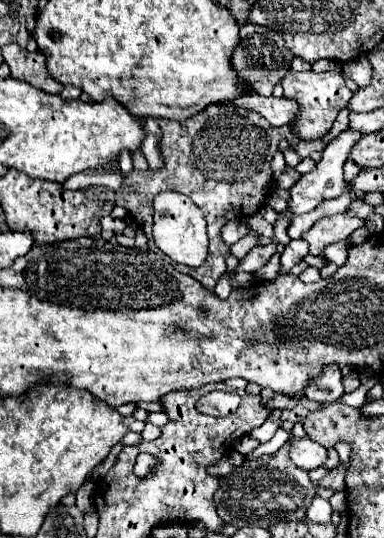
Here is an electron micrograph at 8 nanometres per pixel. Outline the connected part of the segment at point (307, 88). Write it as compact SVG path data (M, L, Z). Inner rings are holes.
M310 70L308 72L288 72L280 84L284 88L284 96L298 102L300 112L294 120L292 132L294 136L298 136L298 140L306 140L306 142L324 138L330 132L338 112L352 98L352 92L344 84L344 78L340 72L322 72L322 74L316 74Z

